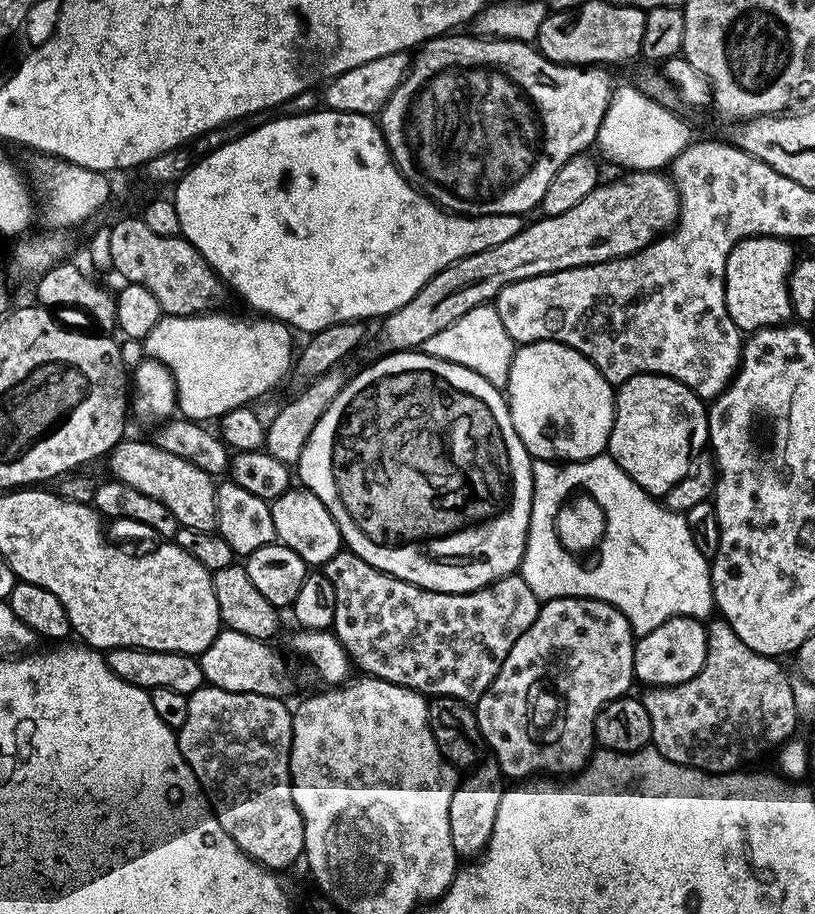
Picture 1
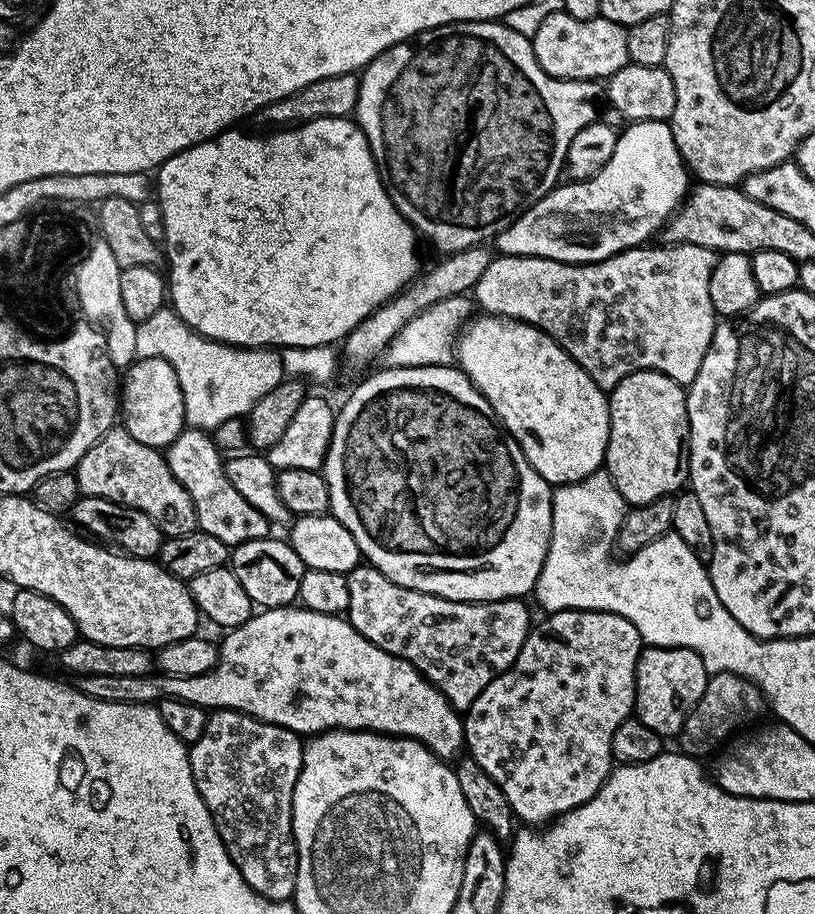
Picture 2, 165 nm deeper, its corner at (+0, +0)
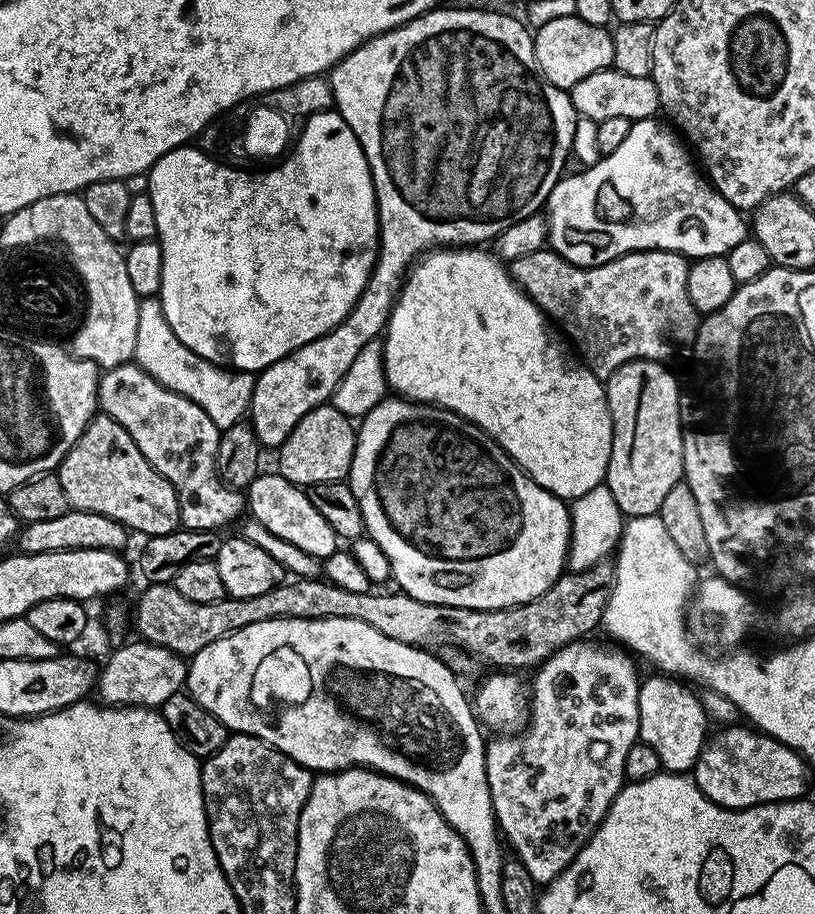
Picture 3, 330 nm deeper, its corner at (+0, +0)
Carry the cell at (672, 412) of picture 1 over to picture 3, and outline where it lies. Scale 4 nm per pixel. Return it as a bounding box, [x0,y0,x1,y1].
[606,360,684,517]

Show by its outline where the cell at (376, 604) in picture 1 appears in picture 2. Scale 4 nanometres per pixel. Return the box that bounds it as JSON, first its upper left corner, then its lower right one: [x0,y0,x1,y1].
[346,566,530,714]

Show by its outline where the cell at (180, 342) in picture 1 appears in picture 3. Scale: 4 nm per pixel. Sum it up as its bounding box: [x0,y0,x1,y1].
[134,298,256,430]

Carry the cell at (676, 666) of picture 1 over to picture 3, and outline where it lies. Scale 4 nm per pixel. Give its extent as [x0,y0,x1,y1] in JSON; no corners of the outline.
[638,674,710,773]

